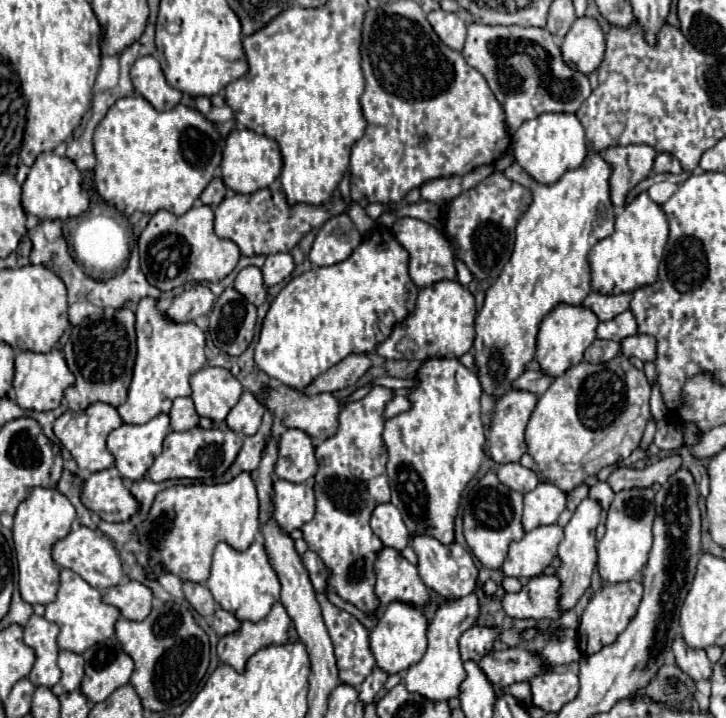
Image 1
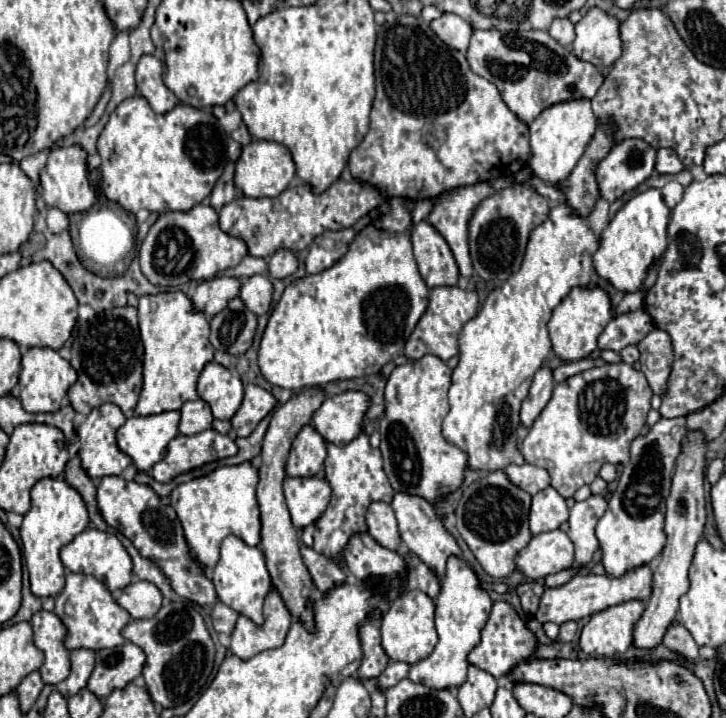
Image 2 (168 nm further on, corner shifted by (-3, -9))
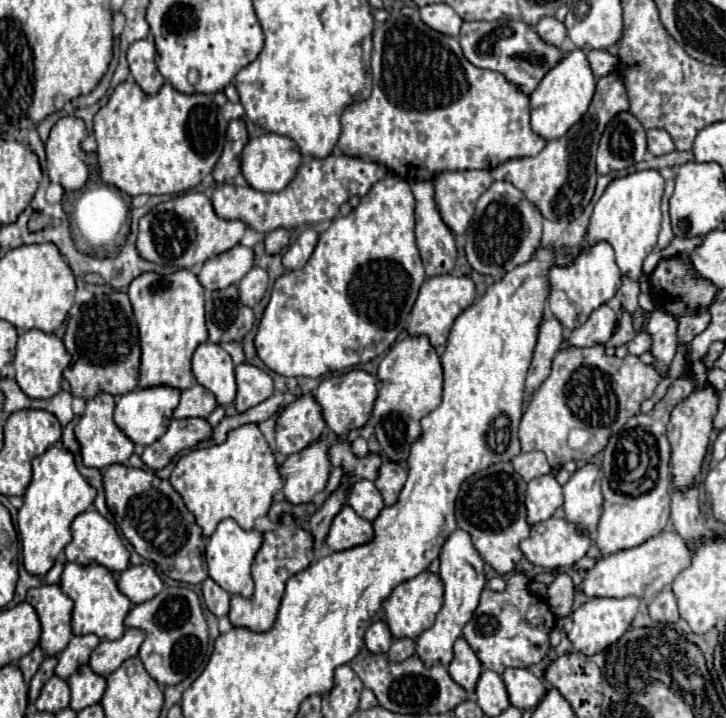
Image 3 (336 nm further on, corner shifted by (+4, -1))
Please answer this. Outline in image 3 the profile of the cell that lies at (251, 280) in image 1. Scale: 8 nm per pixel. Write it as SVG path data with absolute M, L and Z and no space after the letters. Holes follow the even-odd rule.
M252 267L244 277L242 281L238 283L238 293L240 293L240 299L244 305L248 307L254 307L262 301L264 293L268 289L268 273L260 267Z

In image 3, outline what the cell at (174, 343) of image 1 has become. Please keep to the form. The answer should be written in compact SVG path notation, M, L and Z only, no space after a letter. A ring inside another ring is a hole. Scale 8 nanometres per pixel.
M176 271L172 275L148 273L130 283L130 303L134 307L136 325L140 331L140 387L174 387L184 391L194 385L190 359L196 347L208 341L204 323L204 289L192 271Z

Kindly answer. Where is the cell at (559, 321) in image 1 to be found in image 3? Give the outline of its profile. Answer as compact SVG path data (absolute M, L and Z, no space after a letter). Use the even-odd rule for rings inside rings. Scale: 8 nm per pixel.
M598 243L586 251L578 251L572 267L552 267L550 285L550 315L558 319L566 331L578 329L582 321L586 321L602 303L612 299L620 287L620 269L616 267L612 247L608 247L608 243Z

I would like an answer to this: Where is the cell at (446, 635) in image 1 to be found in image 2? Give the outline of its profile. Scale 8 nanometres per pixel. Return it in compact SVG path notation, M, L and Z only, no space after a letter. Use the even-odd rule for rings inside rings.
M451 555L451 559L447 559L447 571L441 579L441 593L437 595L435 605L435 627L439 633L439 643L429 657L411 665L409 679L431 689L453 689L467 679L467 655L479 643L481 629L487 623L493 601L489 599L487 591L481 589L481 581L475 569L463 557Z

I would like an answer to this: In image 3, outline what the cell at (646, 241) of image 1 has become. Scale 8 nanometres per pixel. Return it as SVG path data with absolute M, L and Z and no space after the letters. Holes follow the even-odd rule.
M636 171L632 175L626 175L622 179L614 179L600 201L594 207L594 213L590 217L586 241L590 245L596 243L610 243L616 255L616 265L620 267L622 275L640 281L642 277L642 263L648 257L648 253L656 247L658 231L660 231L660 201L664 193L664 179L658 171Z

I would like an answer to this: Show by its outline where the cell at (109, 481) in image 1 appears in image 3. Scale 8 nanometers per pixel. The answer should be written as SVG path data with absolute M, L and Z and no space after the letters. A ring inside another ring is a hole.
M110 465L104 473L106 505L122 529L124 537L134 545L136 553L148 561L154 561L164 575L182 583L202 583L208 577L204 547L206 541L196 527L192 513L184 507L180 495L168 481L162 481L162 507L160 507L160 479L152 471L134 469L126 465ZM132 501L134 501L134 527L132 527ZM128 503L128 511L126 511ZM128 513L128 515L126 515ZM184 559L186 561L184 561Z

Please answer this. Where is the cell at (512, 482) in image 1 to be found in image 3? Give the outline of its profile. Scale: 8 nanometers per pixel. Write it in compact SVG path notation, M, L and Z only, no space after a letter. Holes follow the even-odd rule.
M532 451L532 453L520 453L518 457L512 459L512 465L514 465L514 471L524 479L524 481L530 481L534 477L542 477L542 475L548 475L552 473L548 461L546 461L546 455L540 453L540 451Z

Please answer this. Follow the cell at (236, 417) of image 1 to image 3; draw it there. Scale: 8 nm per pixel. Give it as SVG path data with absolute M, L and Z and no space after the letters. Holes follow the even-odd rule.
M246 363L238 365L236 383L238 383L238 395L236 395L234 407L238 413L244 413L250 407L266 401L274 393L270 375L254 365L246 365Z

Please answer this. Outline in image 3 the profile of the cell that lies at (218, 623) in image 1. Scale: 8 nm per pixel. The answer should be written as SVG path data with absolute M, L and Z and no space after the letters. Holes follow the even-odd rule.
M210 577L202 583L202 595L204 595L204 603L206 607L216 615L216 617L224 617L228 615L228 603L230 603L230 595L218 587Z

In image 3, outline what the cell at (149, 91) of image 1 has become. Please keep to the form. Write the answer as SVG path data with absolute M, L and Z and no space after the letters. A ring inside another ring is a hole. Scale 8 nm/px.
M150 39L136 41L128 49L130 75L146 95L156 95L164 85L164 77L156 69L154 57L156 57L156 47Z

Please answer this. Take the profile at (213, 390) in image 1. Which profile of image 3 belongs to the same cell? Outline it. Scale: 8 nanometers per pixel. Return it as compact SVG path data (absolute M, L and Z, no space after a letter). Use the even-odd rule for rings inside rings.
M202 343L192 357L192 373L198 385L216 395L218 405L228 407L236 399L234 363L230 355L216 343Z

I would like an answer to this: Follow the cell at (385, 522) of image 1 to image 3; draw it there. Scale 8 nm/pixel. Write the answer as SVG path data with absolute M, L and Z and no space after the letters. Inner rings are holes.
M362 479L360 483L354 485L354 491L348 497L348 505L366 521L374 521L380 511L384 509L384 501L380 491L376 489L376 485L372 481Z

